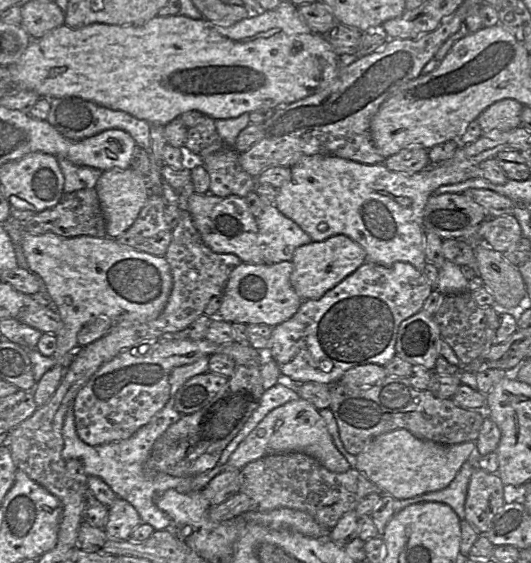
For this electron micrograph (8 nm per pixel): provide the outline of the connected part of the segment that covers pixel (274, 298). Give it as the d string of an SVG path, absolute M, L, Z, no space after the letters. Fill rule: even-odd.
M292 261L275 264L242 262L229 275L216 317L230 323L265 324L271 327L289 320L303 302L291 285L292 271Z

